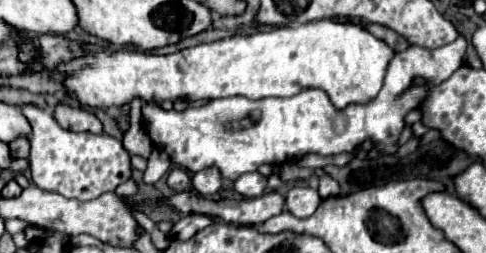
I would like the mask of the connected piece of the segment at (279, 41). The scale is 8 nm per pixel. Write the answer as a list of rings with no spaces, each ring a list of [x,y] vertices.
[[[319,19],[309,21],[305,25],[293,27],[277,27],[271,31],[259,31],[253,35],[233,35],[221,41],[195,45],[171,55],[147,55],[143,51],[117,51],[107,55],[101,47],[89,45],[91,57],[79,57],[69,63],[57,65],[65,77],[67,95],[77,97],[83,105],[99,107],[99,105],[123,105],[129,103],[133,97],[141,97],[143,101],[161,103],[165,99],[217,99],[217,97],[233,97],[243,95],[247,99],[265,99],[265,97],[293,97],[303,89],[323,89],[331,103],[337,109],[345,109],[347,105],[365,105],[377,97],[383,87],[383,77],[387,71],[389,61],[393,59],[395,51],[375,35],[369,33],[363,21],[333,21],[333,19]]]

